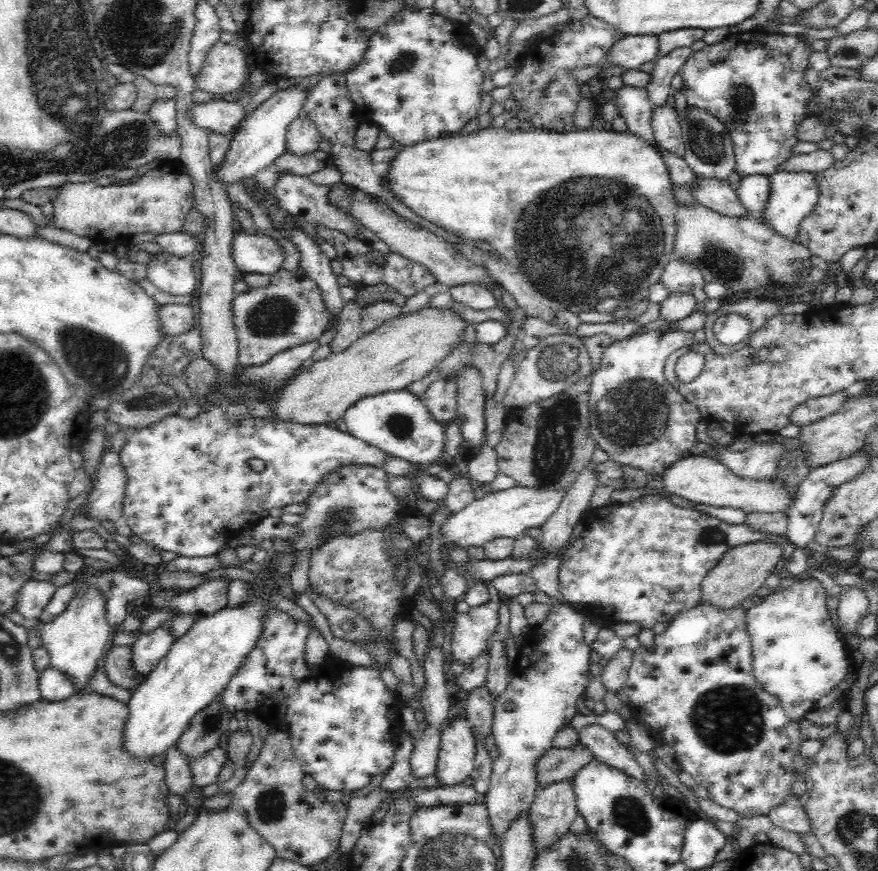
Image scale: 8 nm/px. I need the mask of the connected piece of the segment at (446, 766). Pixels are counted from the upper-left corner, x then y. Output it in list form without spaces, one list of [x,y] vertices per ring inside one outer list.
[[[458,714],[441,731],[435,772],[440,787],[462,783],[474,770],[477,740],[472,726],[463,716]]]

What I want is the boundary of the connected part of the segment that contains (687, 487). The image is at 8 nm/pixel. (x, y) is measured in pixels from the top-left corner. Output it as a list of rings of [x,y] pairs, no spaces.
[[[687,454],[674,462],[668,469],[658,474],[663,483],[663,488],[668,492],[681,496],[686,500],[698,502],[698,504],[710,504],[710,506],[730,506],[740,508],[747,514],[752,512],[787,512],[795,502],[795,497],[790,497],[788,491],[782,487],[782,483],[772,480],[759,480],[740,478],[720,462],[715,455]]]

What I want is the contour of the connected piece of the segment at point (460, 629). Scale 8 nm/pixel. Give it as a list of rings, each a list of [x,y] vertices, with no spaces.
[[[489,601],[481,606],[470,607],[466,613],[457,613],[452,630],[451,655],[461,665],[469,666],[484,649],[488,648],[492,634],[498,626],[499,605],[496,601]]]

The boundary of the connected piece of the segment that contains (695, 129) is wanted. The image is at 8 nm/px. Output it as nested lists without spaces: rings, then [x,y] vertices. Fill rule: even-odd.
[[[674,96],[668,98],[667,104],[676,110],[677,116],[679,116],[682,139],[686,145],[683,158],[690,165],[694,174],[706,178],[726,179],[735,170],[735,152],[728,130],[725,129],[722,122],[718,118],[712,117],[707,110],[688,104],[679,109],[676,101],[674,102]],[[679,111],[686,112],[684,118],[680,118]]]

